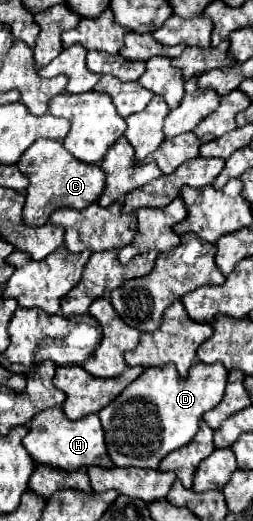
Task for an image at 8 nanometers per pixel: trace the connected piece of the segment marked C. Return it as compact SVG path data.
M39 138L39 142L35 142L35 146L31 146L31 150L25 150L23 158L17 162L19 170L23 174L29 176L29 188L27 192L27 200L25 200L25 208L23 208L23 218L27 222L27 226L43 226L49 222L49 216L53 210L57 208L75 208L75 210L83 210L89 204L93 204L103 188L105 188L105 172L101 170L99 164L85 164L85 162L77 162L75 156L71 156L63 142L59 140L47 140L47 138Z

